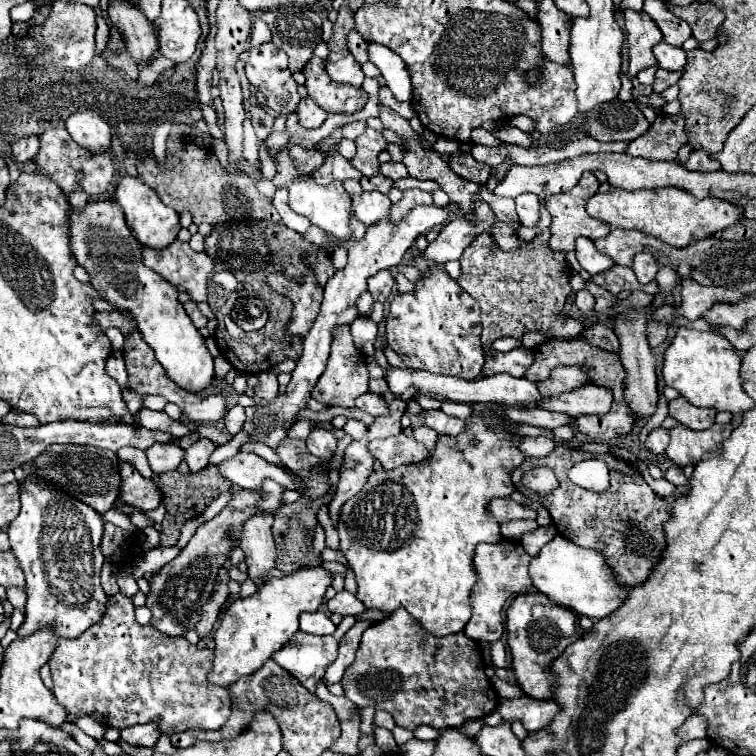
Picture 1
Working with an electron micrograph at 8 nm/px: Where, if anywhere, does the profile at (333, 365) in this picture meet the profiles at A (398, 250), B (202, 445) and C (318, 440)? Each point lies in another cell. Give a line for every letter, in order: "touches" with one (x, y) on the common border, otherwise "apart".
A: touches (327, 358)
B: apart
C: apart

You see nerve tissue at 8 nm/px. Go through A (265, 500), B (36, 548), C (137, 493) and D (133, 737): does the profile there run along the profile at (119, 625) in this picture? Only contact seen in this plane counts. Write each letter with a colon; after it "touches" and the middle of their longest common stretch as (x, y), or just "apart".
A: touches (164, 633)
B: touches (90, 625)
C: apart
D: touches (144, 723)

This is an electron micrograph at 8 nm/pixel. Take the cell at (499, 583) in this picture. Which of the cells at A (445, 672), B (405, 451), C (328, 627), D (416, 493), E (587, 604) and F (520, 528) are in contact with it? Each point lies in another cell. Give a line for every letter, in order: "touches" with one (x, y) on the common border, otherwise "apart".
A: touches (469, 637)
B: apart
C: apart
D: touches (477, 576)
E: touches (529, 574)
F: touches (511, 540)

